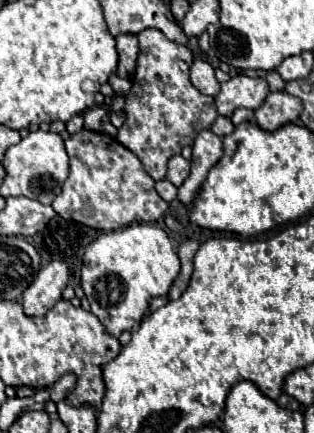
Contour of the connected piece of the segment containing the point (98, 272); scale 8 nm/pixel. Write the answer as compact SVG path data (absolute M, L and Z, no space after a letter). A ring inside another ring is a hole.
M131 223L124 229L98 235L84 253L80 269L82 289L92 305L92 313L102 321L112 337L142 321L154 297L166 295L180 273L180 259L166 235L156 223Z

